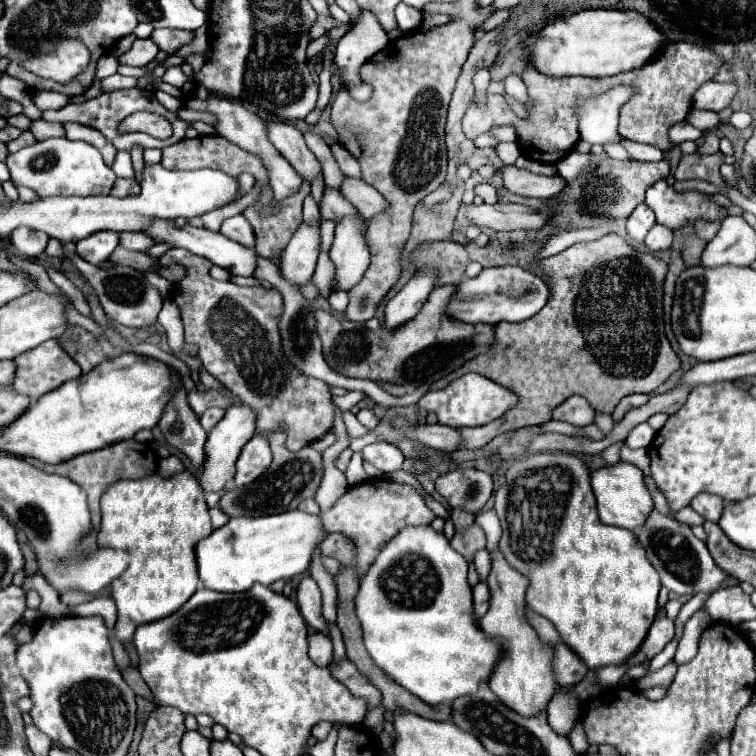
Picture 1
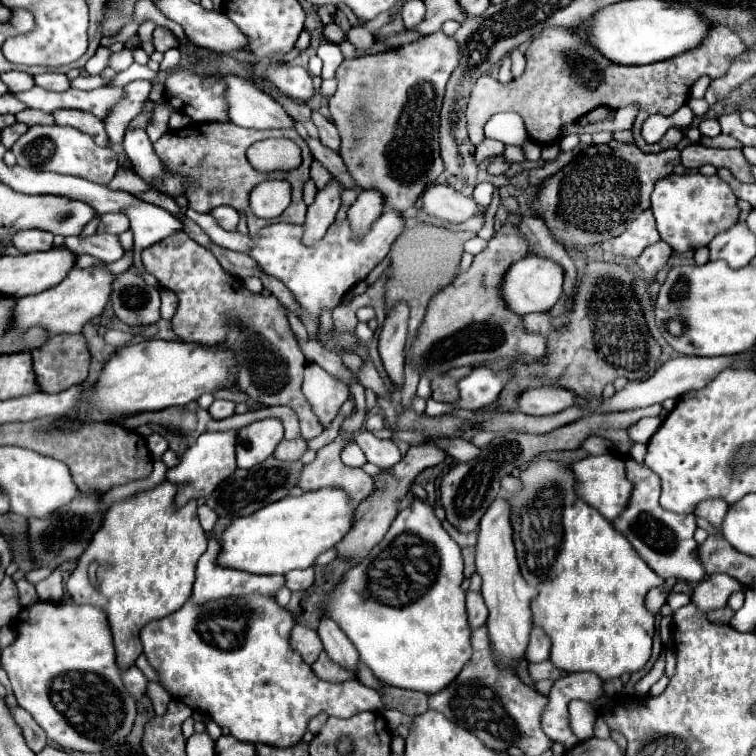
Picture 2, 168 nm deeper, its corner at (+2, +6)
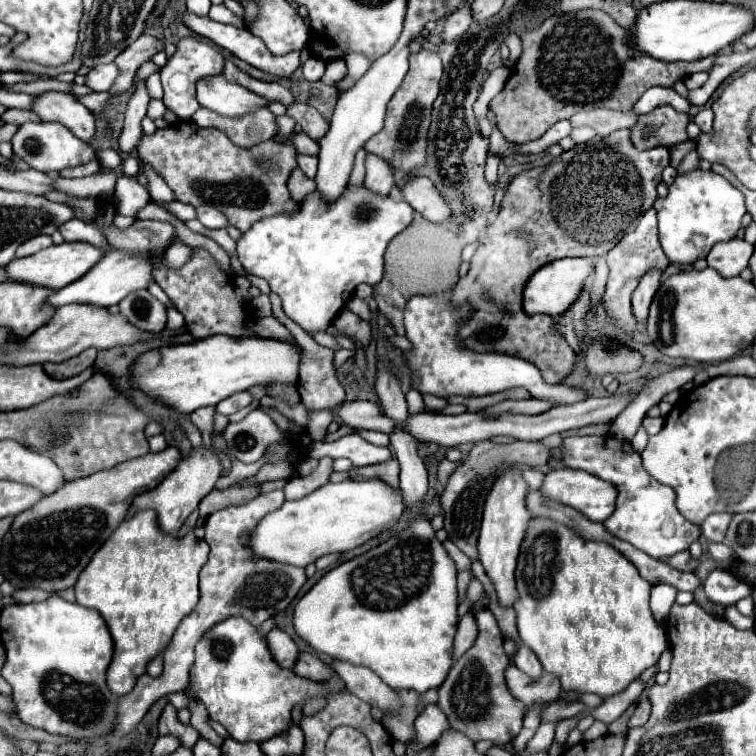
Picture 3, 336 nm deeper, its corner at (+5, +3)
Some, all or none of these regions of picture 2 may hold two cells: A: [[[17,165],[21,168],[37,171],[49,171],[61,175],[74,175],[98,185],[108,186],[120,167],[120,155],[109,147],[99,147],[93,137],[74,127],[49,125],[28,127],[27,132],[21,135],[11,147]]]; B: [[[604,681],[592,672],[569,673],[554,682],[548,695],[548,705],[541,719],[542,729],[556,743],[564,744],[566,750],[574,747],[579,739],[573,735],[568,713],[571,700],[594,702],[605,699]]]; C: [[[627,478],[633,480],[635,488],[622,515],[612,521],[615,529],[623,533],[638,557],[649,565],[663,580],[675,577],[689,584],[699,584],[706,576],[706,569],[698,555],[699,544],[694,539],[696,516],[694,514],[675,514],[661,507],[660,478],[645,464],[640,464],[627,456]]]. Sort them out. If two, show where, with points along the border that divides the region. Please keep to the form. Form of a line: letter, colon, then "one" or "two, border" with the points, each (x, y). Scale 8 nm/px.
A: one
B: one
C: one

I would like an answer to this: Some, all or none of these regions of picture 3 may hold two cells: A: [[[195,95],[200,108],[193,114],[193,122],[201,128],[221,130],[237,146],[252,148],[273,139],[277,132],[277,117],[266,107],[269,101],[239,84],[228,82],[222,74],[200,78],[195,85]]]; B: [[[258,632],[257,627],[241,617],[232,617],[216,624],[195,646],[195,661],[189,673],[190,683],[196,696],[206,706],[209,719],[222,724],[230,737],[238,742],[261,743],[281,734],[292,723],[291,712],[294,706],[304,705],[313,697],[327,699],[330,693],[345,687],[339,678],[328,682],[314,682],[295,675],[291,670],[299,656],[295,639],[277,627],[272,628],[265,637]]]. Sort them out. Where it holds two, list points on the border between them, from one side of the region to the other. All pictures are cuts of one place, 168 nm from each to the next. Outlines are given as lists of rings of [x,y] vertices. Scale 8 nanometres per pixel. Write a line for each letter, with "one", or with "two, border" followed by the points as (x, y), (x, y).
A: two, border (266, 105), (263, 104), (253, 111), (237, 117), (222, 115), (206, 107), (200, 107)
B: two, border (265, 637), (264, 640), (270, 657), (278, 666), (290, 669)

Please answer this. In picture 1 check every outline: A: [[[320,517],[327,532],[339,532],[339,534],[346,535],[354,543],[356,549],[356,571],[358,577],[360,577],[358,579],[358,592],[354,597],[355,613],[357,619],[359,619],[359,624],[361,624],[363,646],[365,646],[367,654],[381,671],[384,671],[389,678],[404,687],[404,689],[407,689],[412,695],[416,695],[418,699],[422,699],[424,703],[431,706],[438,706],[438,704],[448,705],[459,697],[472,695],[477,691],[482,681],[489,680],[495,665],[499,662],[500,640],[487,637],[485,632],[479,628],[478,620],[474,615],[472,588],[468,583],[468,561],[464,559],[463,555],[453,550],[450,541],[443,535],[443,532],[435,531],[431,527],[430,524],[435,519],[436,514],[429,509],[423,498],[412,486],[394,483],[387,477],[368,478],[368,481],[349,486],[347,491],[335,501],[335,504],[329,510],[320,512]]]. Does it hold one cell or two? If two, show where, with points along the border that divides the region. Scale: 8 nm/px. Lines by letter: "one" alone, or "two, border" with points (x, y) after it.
A: two, border (429, 525), (405, 526), (384, 546), (360, 578)

